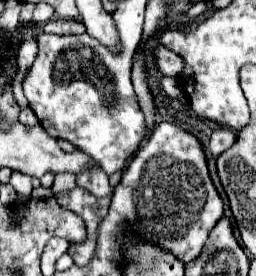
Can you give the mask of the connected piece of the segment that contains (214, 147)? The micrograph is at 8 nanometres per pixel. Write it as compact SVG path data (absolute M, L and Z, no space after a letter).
M218 128L218 130L214 130L212 136L210 136L210 144L208 144L210 154L212 154L214 158L218 158L218 156L220 156L222 152L226 152L234 142L236 142L236 134L234 134L232 130L228 130L228 128Z

